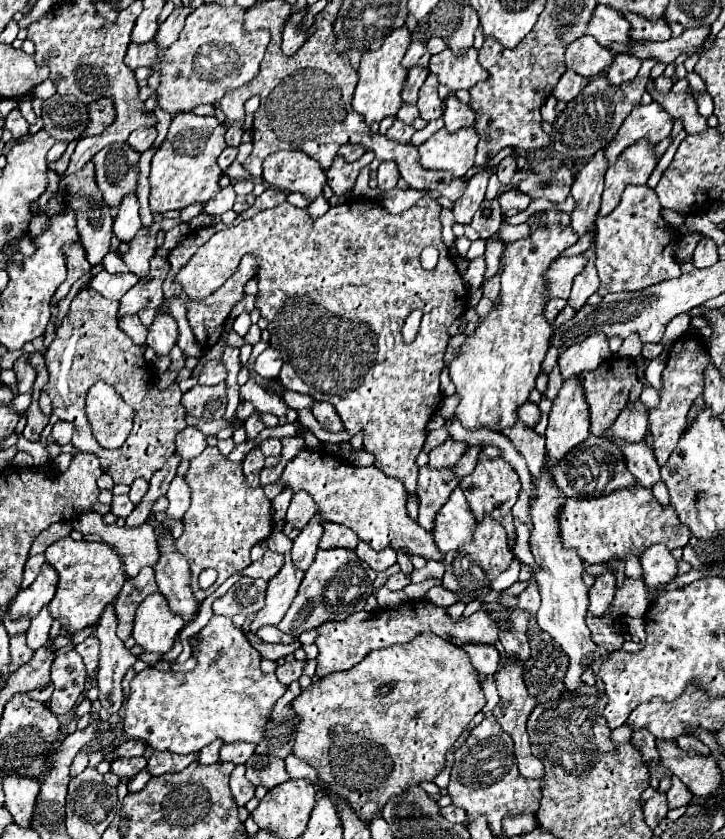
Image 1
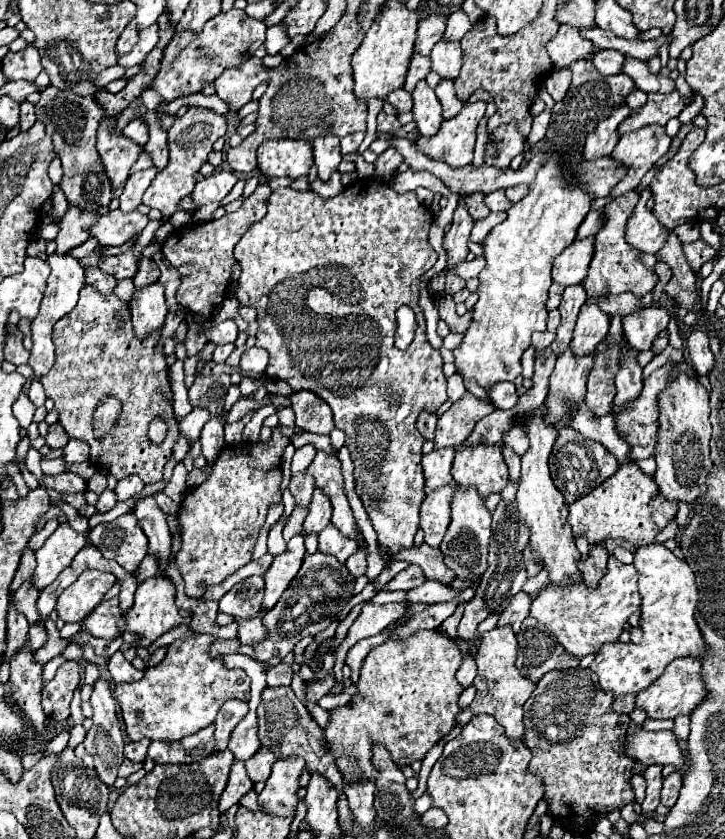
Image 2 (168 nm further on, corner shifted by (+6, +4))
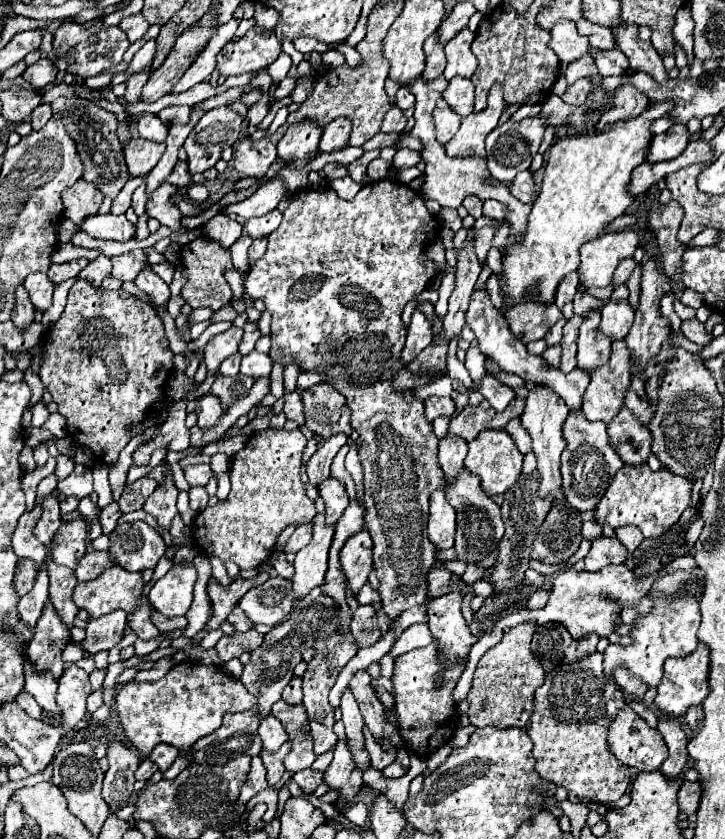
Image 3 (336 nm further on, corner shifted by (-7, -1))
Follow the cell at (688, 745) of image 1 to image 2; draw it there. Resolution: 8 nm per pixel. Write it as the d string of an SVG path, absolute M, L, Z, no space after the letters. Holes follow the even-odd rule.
M677 716L673 722L675 722L673 734L677 738L687 738L687 734L689 734L689 716Z

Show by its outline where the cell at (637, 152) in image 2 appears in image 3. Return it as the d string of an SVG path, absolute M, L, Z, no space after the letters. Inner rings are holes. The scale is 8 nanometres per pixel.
M674 123L670 127L670 131L652 137L646 161L648 163L658 163L658 161L666 161L666 159L678 157L680 153L684 153L684 149L688 145L688 139L690 139L690 133L688 133L686 125Z

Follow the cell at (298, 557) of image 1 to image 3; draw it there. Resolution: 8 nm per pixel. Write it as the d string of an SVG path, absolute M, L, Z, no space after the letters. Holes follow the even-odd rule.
M326 479L318 485L320 497L326 503L326 523L336 525L340 521L340 515L344 515L344 507L348 505L348 495L344 485L338 479Z

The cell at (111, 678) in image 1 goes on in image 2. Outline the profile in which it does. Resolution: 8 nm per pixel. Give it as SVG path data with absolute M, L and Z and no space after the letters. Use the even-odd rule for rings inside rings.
M105 680L95 682L93 694L91 694L91 706L93 706L93 726L89 728L83 744L85 744L85 750L95 758L95 770L97 770L101 782L107 784L109 788L113 788L119 766L125 760L125 756L123 756L125 740L123 740L123 732L121 732L121 726L119 726L119 720L115 714L115 698L111 694L109 682L105 682Z

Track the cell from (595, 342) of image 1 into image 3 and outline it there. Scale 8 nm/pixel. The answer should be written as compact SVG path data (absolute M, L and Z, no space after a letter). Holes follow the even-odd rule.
M608 301L602 307L600 331L610 339L624 339L632 327L632 315L634 315L634 309L628 303Z

